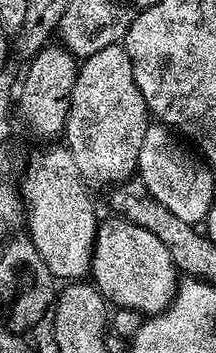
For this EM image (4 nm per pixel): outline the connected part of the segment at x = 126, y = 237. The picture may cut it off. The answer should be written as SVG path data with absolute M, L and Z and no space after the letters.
M121 218L110 219L114 220L103 219L99 223L98 237L94 239L94 257L90 263L90 276L94 287L111 305L131 308L141 312L143 317L149 318L166 311L166 308L173 302L174 295L178 293L180 283L180 273L174 267L168 250L161 244L160 238L148 234L148 230L144 230L144 226L136 226Z

